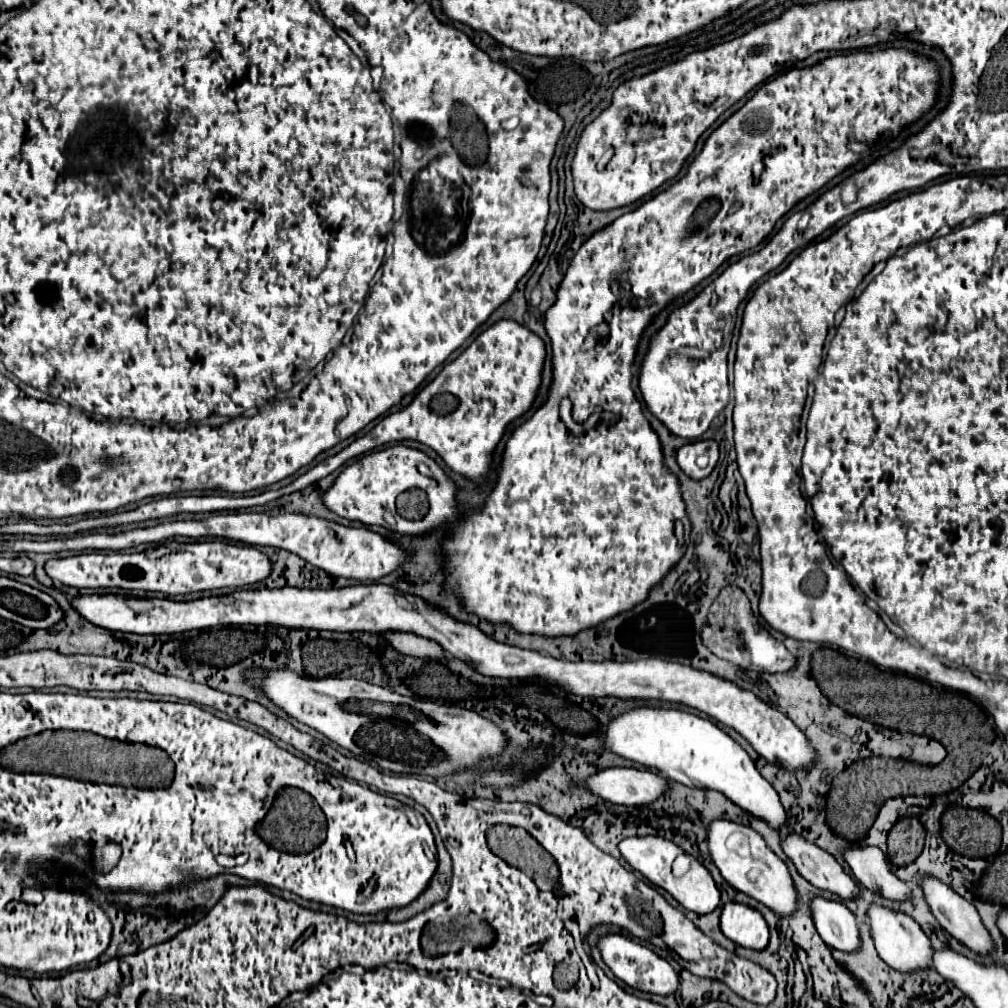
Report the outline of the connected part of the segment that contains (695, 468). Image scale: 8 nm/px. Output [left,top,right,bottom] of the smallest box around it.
[677,439,719,479]

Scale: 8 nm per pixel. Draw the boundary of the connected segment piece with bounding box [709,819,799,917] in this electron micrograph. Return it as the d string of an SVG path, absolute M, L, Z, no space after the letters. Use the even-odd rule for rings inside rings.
M713 821L709 829L709 849L715 865L719 867L725 881L737 891L757 899L765 907L769 907L779 917L791 917L797 909L799 897L789 875L787 865L767 847L763 837L747 825L739 825L733 821Z

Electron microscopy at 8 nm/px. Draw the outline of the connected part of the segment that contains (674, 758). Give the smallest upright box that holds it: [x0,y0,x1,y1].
[605,707,789,835]

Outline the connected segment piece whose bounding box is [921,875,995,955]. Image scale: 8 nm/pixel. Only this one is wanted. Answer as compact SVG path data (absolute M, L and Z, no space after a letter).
M925 877L921 879L921 887L925 891L925 897L927 897L927 903L933 911L933 915L937 917L937 921L941 923L941 927L951 933L957 941L961 941L965 947L969 947L971 951L979 953L979 955L991 955L995 951L995 943L989 935L989 931L985 929L985 925L981 923L981 917L977 913L977 909L973 907L973 903L965 901L961 895L957 895L953 889L949 889L945 883L941 883L939 879L935 877Z

